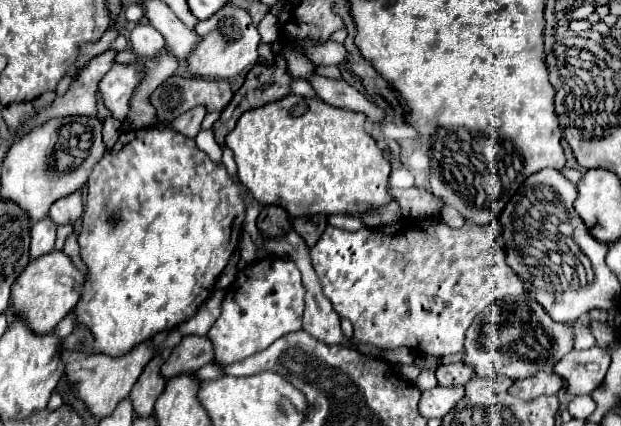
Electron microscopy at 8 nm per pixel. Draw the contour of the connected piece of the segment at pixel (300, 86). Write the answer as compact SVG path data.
M293 79L291 89L293 89L295 95L307 97L307 99L317 99L317 93L315 93L315 89L311 87L311 83L307 83L307 81L303 81L303 79Z

